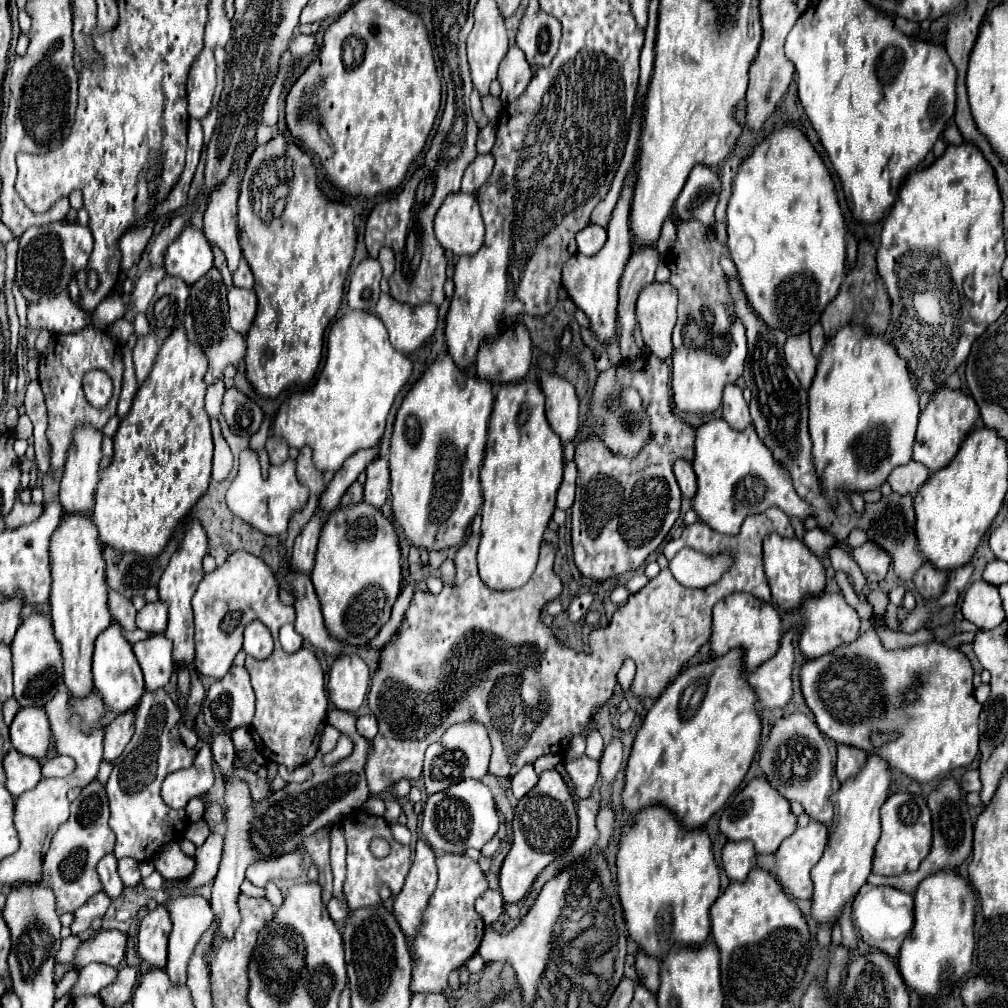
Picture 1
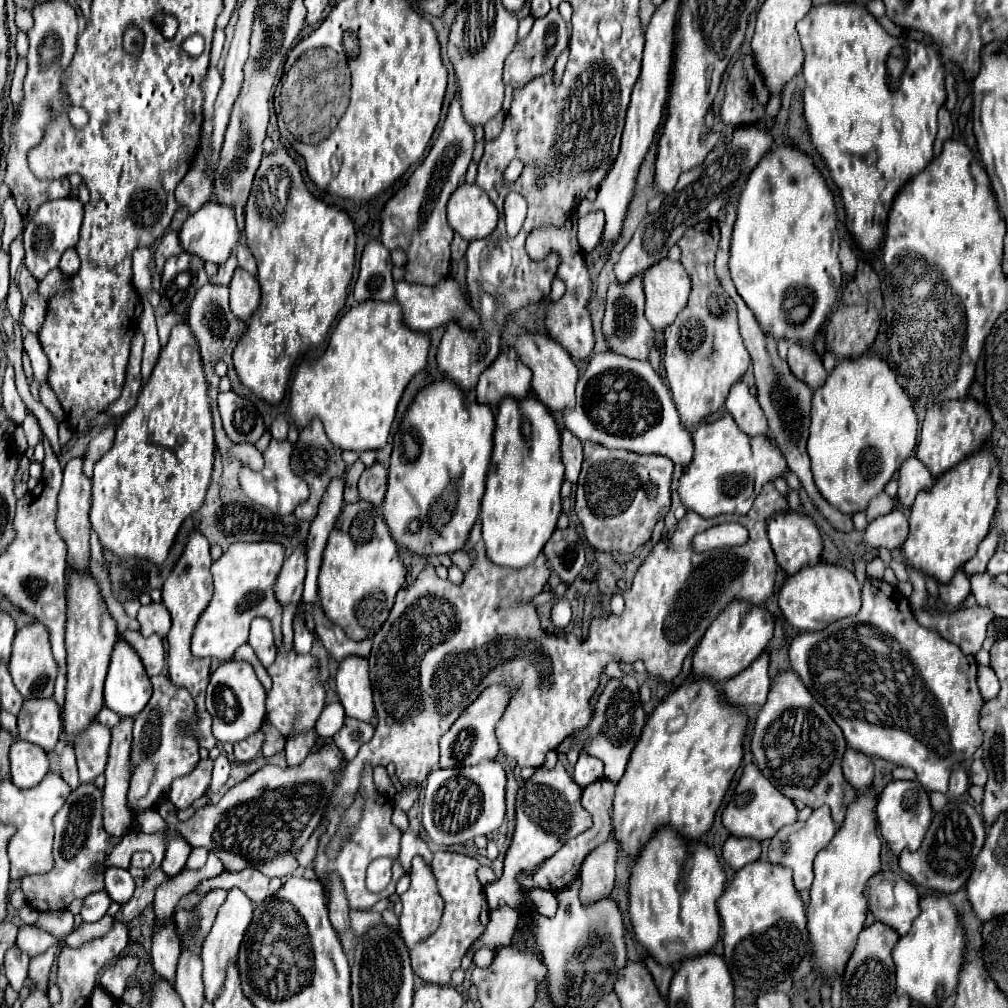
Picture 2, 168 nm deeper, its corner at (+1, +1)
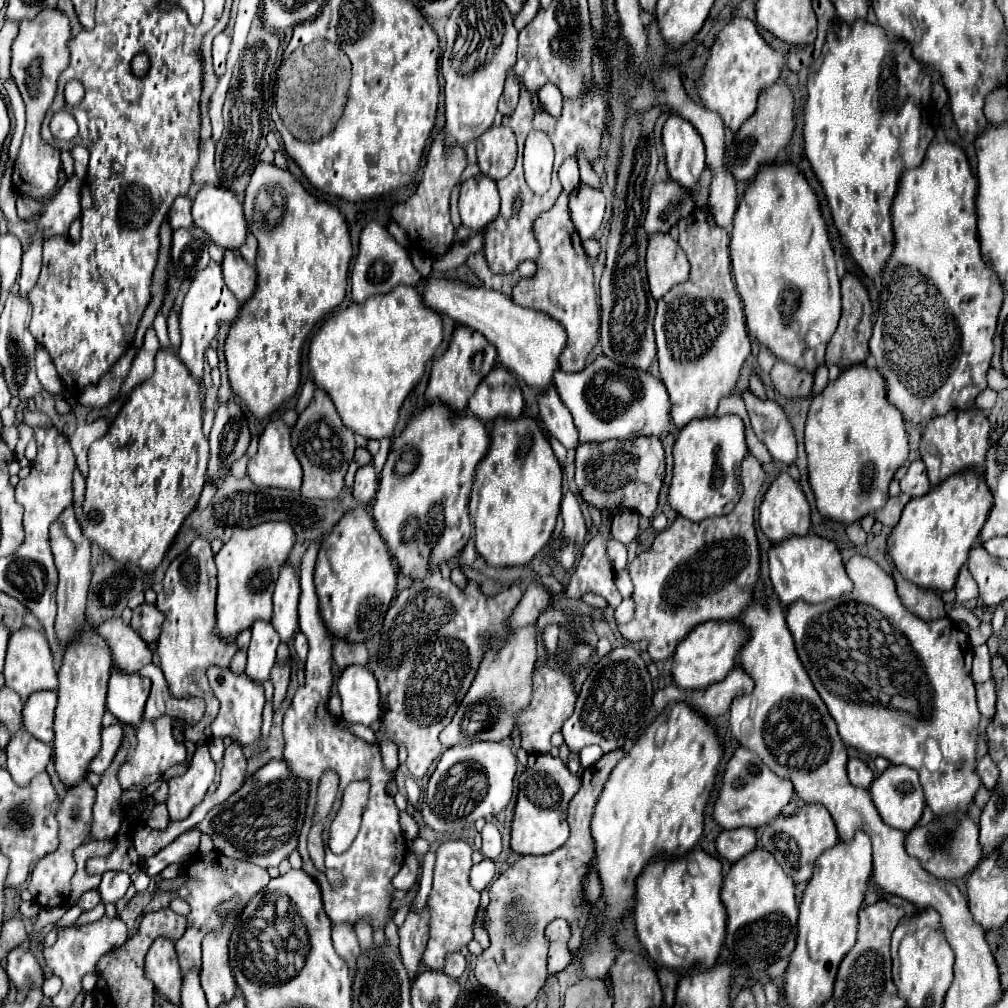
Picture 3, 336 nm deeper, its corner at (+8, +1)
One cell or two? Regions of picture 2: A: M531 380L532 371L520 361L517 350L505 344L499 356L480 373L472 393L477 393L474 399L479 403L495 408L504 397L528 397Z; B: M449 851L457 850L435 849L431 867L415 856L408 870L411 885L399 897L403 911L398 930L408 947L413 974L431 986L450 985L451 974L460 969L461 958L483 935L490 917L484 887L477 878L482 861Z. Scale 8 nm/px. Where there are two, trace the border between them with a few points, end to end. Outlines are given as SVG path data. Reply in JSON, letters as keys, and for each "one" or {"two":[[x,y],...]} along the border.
{"A":"one","B":{"two":[[431,867],[443,902],[441,916],[435,929],[430,934],[408,948]]}}

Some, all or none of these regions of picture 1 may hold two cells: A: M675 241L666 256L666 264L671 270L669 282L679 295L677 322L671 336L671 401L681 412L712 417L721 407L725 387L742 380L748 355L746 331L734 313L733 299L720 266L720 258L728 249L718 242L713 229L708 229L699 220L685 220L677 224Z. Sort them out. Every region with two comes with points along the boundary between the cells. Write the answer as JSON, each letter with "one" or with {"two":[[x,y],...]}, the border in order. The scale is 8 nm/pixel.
{"A":"one"}

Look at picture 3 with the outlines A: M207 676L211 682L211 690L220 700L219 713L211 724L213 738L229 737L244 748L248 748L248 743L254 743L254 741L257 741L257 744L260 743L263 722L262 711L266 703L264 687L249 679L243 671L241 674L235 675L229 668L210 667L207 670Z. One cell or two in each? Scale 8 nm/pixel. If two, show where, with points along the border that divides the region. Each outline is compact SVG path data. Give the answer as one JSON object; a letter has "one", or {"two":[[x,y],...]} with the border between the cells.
{"A":"one"}

